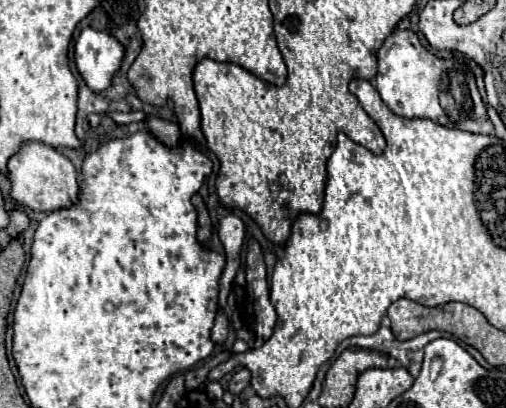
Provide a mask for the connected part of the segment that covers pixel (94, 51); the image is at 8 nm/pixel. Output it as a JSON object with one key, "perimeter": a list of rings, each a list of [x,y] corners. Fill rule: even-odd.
{"perimeter":[[[91,27],[79,33],[75,41],[75,65],[93,93],[101,93],[111,85],[121,59],[123,47],[109,33],[101,33]]]}

